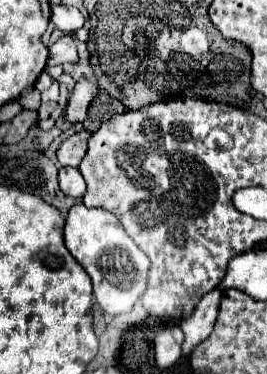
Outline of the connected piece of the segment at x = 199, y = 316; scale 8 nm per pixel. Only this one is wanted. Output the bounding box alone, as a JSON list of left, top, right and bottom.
[179,289,221,355]

